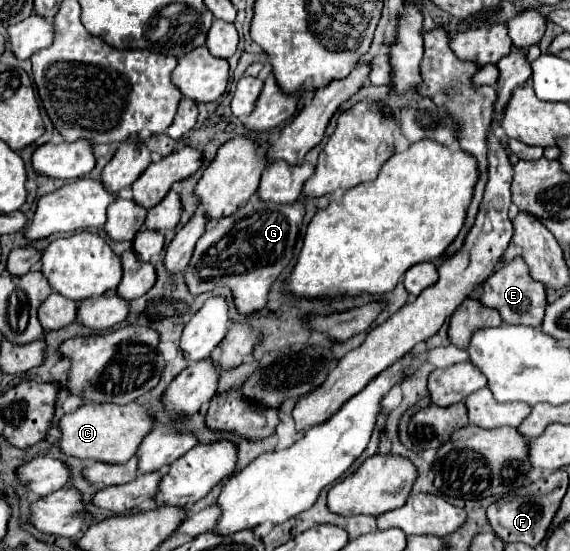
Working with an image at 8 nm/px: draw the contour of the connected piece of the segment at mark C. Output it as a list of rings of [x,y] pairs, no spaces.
[[[137,402],[129,403],[129,405],[85,403],[77,411],[63,415],[59,421],[59,427],[63,431],[59,445],[65,455],[95,459],[105,463],[125,463],[137,453],[141,441],[145,439],[145,433],[151,431],[153,417],[149,416]]]

